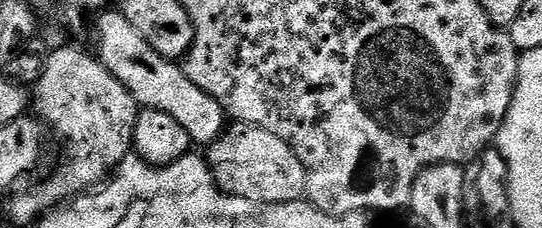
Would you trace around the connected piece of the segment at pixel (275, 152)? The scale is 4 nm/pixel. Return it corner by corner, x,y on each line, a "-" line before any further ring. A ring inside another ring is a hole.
231,123
205,149
204,159
210,165
216,186
228,196
244,198
257,204
296,204
306,195
306,171
300,158
296,158
292,146
288,146
284,138
276,138
276,134
268,134
268,130
260,126

